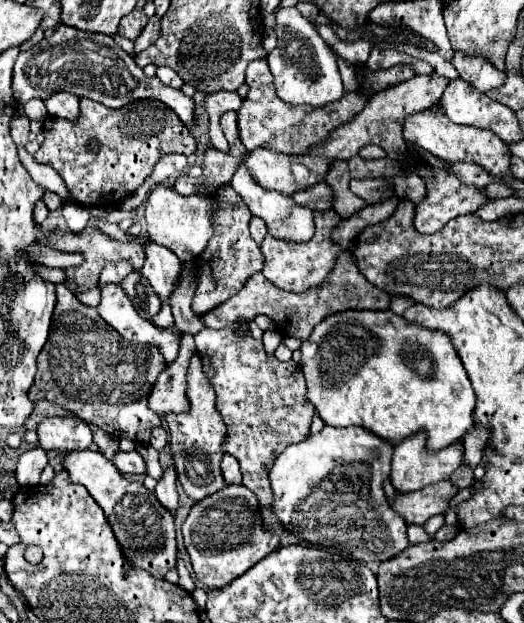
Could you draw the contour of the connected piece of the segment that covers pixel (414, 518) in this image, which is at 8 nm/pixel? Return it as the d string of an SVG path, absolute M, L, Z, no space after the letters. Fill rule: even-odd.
M442 480L436 484L428 484L422 490L414 492L396 492L390 500L390 508L400 514L406 524L422 526L428 518L446 512L446 504L458 492L450 480Z

